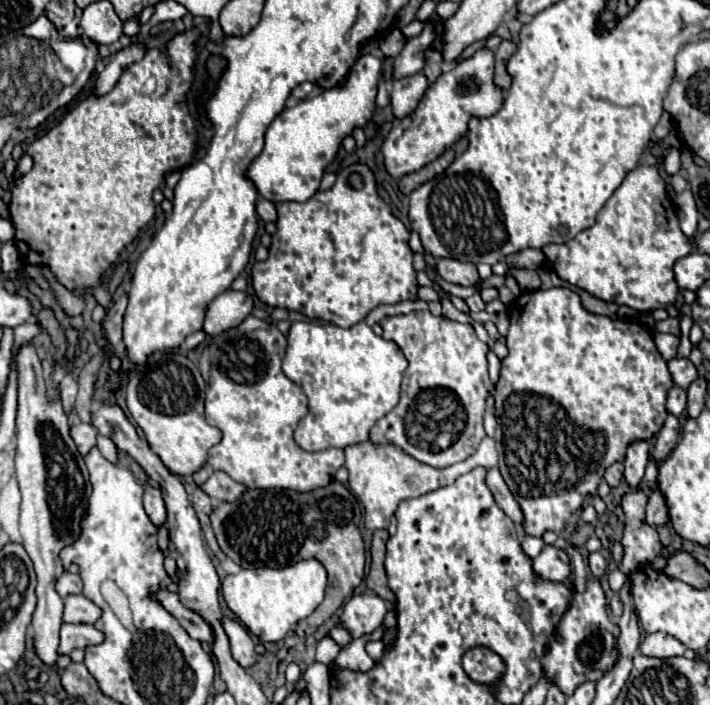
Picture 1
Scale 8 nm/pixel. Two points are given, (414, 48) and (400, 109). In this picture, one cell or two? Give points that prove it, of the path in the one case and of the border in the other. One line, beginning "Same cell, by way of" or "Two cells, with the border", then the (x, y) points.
Two cells, with the border (393, 80), (399, 78), (406, 78), (412, 76), (413, 74), (423, 71)

